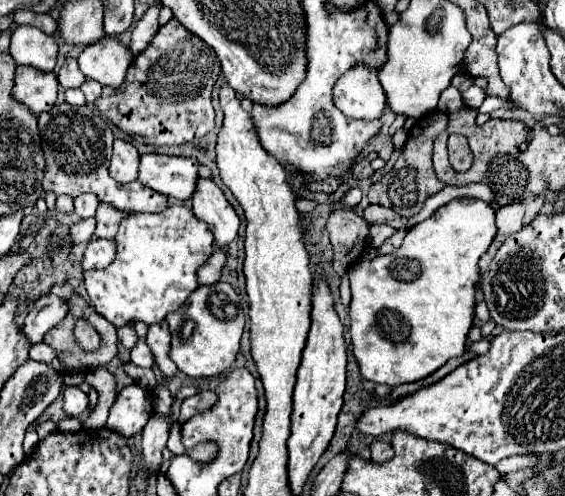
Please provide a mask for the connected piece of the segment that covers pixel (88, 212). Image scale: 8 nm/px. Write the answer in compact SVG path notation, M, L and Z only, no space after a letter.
M84 193L84 195L80 195L80 197L74 199L74 205L76 205L74 213L76 213L80 219L88 219L88 217L94 217L96 207L98 207L98 199L96 199L96 195L92 195L92 193Z

